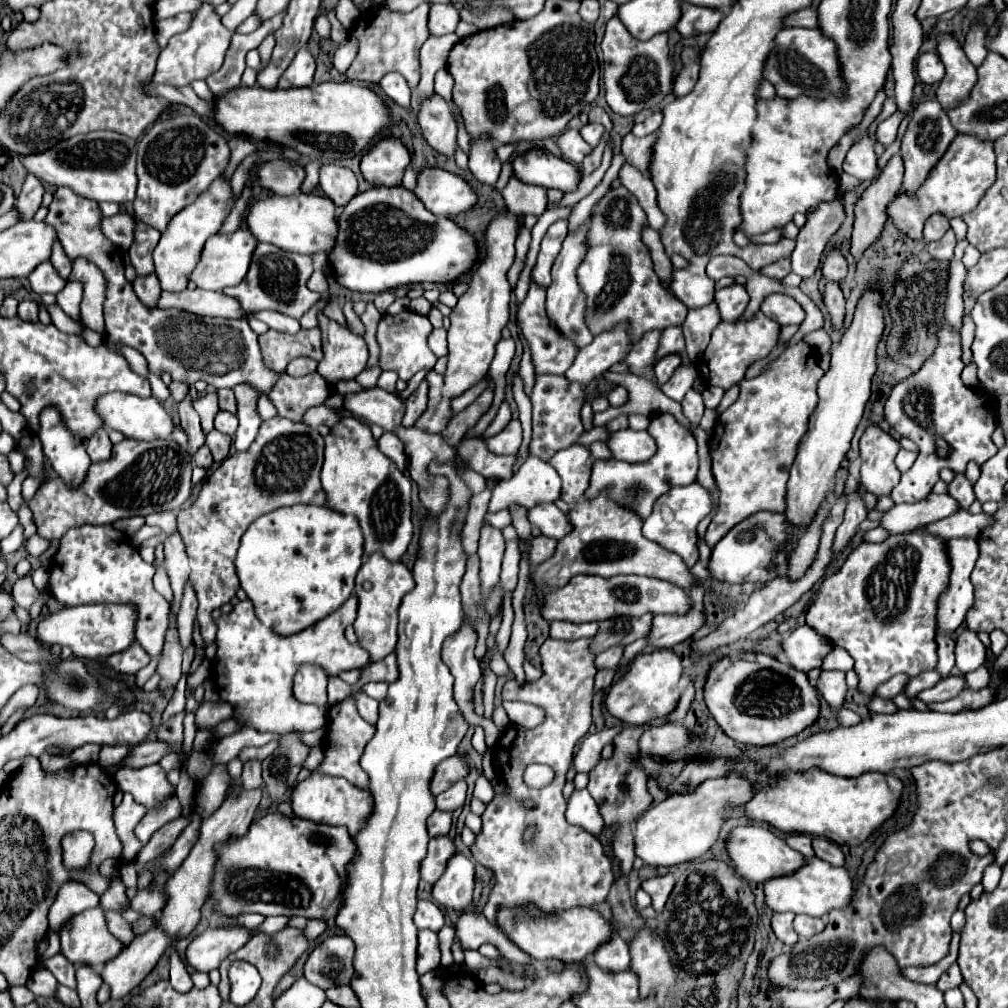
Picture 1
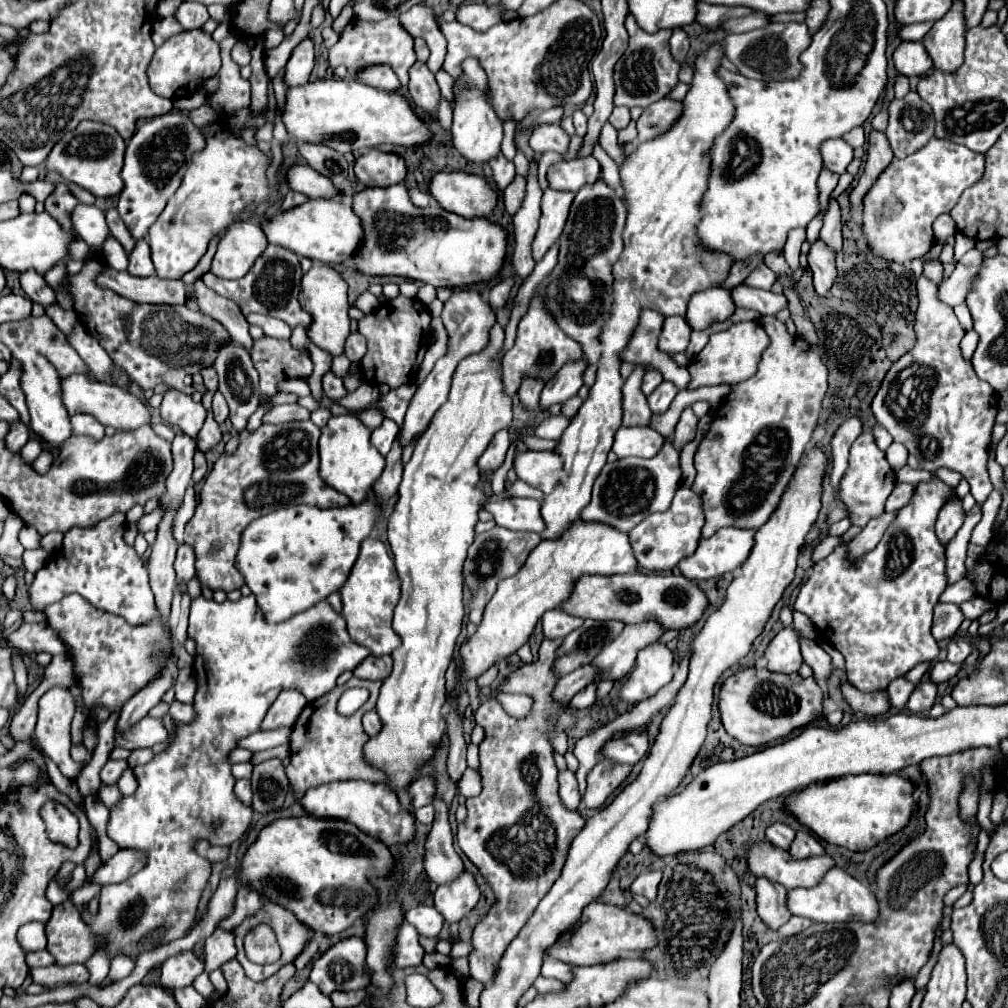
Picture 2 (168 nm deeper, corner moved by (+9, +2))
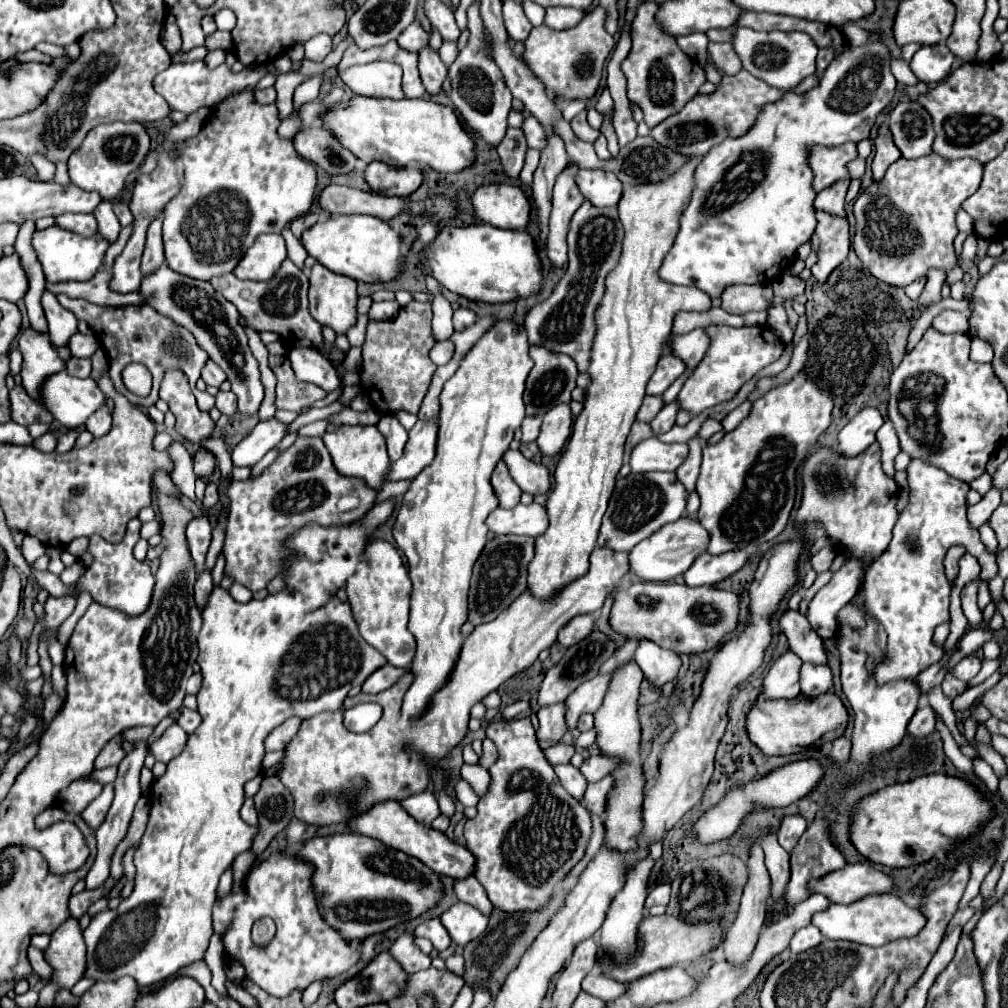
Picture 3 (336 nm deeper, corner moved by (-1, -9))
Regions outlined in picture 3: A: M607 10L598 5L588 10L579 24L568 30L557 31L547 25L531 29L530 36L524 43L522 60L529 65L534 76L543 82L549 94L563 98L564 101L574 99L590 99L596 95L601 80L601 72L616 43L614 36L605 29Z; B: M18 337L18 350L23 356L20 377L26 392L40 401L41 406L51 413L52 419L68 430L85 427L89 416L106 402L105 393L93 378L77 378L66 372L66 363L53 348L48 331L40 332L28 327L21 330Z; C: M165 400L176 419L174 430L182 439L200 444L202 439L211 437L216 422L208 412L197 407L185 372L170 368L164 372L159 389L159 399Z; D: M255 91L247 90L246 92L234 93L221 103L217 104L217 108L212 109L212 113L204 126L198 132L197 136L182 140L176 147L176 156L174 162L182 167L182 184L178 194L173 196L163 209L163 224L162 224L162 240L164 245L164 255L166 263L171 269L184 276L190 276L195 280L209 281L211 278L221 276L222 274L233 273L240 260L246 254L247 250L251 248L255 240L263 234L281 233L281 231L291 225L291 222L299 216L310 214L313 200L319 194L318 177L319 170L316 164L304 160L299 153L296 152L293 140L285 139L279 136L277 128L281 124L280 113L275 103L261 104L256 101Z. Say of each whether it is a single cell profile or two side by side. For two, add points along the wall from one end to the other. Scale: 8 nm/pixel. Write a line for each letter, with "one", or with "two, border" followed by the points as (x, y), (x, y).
A: one
B: two, border (65, 370), (52, 372), (39, 383), (38, 398), (40, 400)
C: one
D: one

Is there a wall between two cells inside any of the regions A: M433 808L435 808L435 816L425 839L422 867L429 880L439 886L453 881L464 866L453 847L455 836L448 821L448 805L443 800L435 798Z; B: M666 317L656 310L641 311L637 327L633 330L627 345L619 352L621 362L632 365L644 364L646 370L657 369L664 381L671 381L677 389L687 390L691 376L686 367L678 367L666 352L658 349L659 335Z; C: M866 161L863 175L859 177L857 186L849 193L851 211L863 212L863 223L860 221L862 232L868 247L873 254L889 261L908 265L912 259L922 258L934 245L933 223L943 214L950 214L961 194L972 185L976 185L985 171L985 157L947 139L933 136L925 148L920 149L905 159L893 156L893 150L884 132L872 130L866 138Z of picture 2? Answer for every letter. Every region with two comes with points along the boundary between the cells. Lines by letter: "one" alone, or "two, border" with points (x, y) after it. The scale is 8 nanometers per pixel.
A: one
B: one
C: two, border (894, 158), (864, 195), (860, 209)

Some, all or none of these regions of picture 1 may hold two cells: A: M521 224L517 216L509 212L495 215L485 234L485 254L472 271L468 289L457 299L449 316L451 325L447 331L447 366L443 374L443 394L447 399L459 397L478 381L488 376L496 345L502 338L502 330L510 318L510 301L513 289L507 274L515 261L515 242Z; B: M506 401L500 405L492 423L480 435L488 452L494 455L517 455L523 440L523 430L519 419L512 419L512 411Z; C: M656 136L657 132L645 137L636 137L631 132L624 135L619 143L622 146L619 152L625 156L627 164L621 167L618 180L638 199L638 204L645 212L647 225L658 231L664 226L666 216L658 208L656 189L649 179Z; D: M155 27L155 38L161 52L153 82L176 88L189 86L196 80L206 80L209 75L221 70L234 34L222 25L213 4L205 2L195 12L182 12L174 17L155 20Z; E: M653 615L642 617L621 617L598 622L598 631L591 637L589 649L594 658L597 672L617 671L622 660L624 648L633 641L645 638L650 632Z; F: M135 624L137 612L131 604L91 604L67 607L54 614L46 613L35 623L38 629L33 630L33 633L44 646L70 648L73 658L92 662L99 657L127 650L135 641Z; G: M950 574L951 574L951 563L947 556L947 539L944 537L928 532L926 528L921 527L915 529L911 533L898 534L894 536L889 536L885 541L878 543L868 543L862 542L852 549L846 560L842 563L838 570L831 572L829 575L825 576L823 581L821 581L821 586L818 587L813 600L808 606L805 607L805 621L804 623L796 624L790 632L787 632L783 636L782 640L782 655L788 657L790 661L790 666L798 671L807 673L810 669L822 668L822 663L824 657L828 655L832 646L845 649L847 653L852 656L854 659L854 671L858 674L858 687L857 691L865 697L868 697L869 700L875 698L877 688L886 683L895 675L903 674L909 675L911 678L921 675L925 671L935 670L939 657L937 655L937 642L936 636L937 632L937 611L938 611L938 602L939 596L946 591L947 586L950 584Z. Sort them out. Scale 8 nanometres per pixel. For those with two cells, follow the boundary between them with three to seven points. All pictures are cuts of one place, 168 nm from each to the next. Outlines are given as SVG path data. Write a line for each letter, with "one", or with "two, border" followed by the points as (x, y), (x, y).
A: one
B: two, border (512, 419), (502, 430), (483, 438)
C: two, border (627, 163), (634, 164), (648, 178)
D: two, border (193, 12), (189, 26), (175, 34), (162, 48)
E: two, border (624, 647), (619, 645), (610, 646), (595, 656)
F: one
G: two, border (804, 623), (821, 634), (831, 646)

